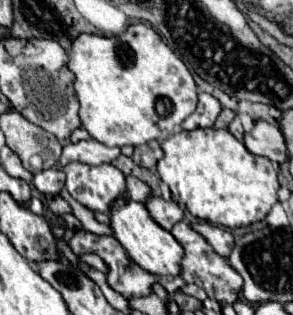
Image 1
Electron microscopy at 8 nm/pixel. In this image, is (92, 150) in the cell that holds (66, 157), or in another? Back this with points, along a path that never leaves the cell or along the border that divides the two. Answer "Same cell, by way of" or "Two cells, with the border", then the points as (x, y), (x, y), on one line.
Same cell, by way of (90, 147)

